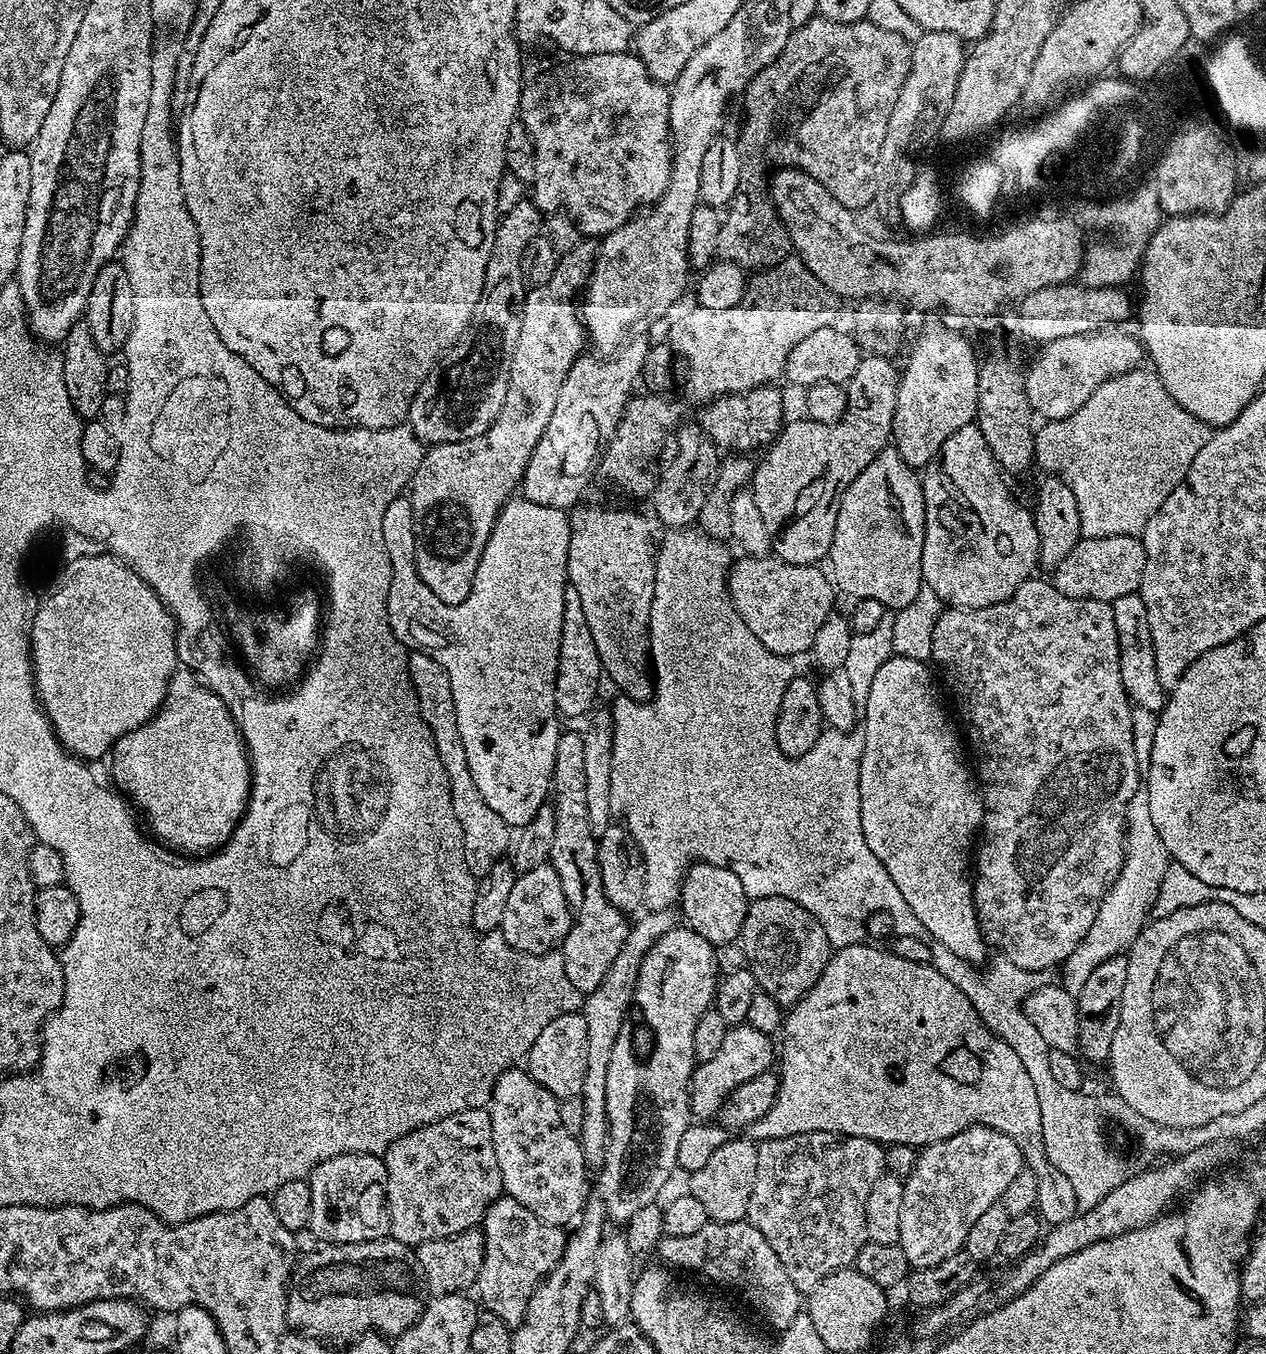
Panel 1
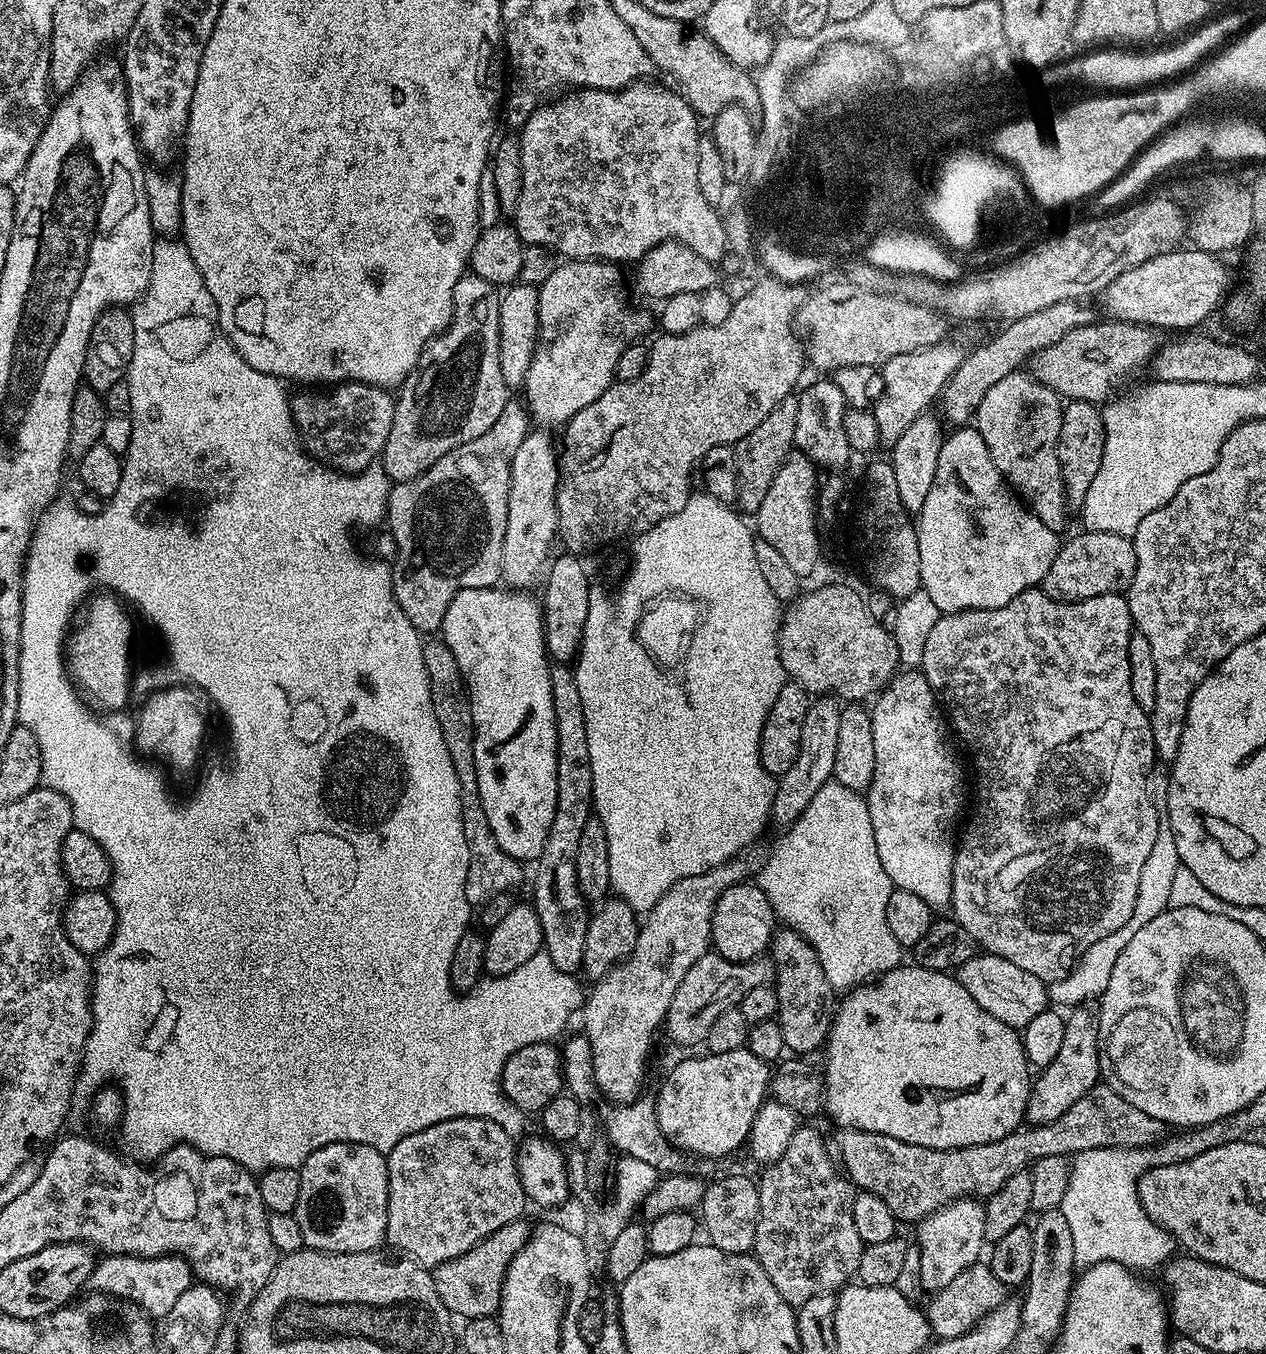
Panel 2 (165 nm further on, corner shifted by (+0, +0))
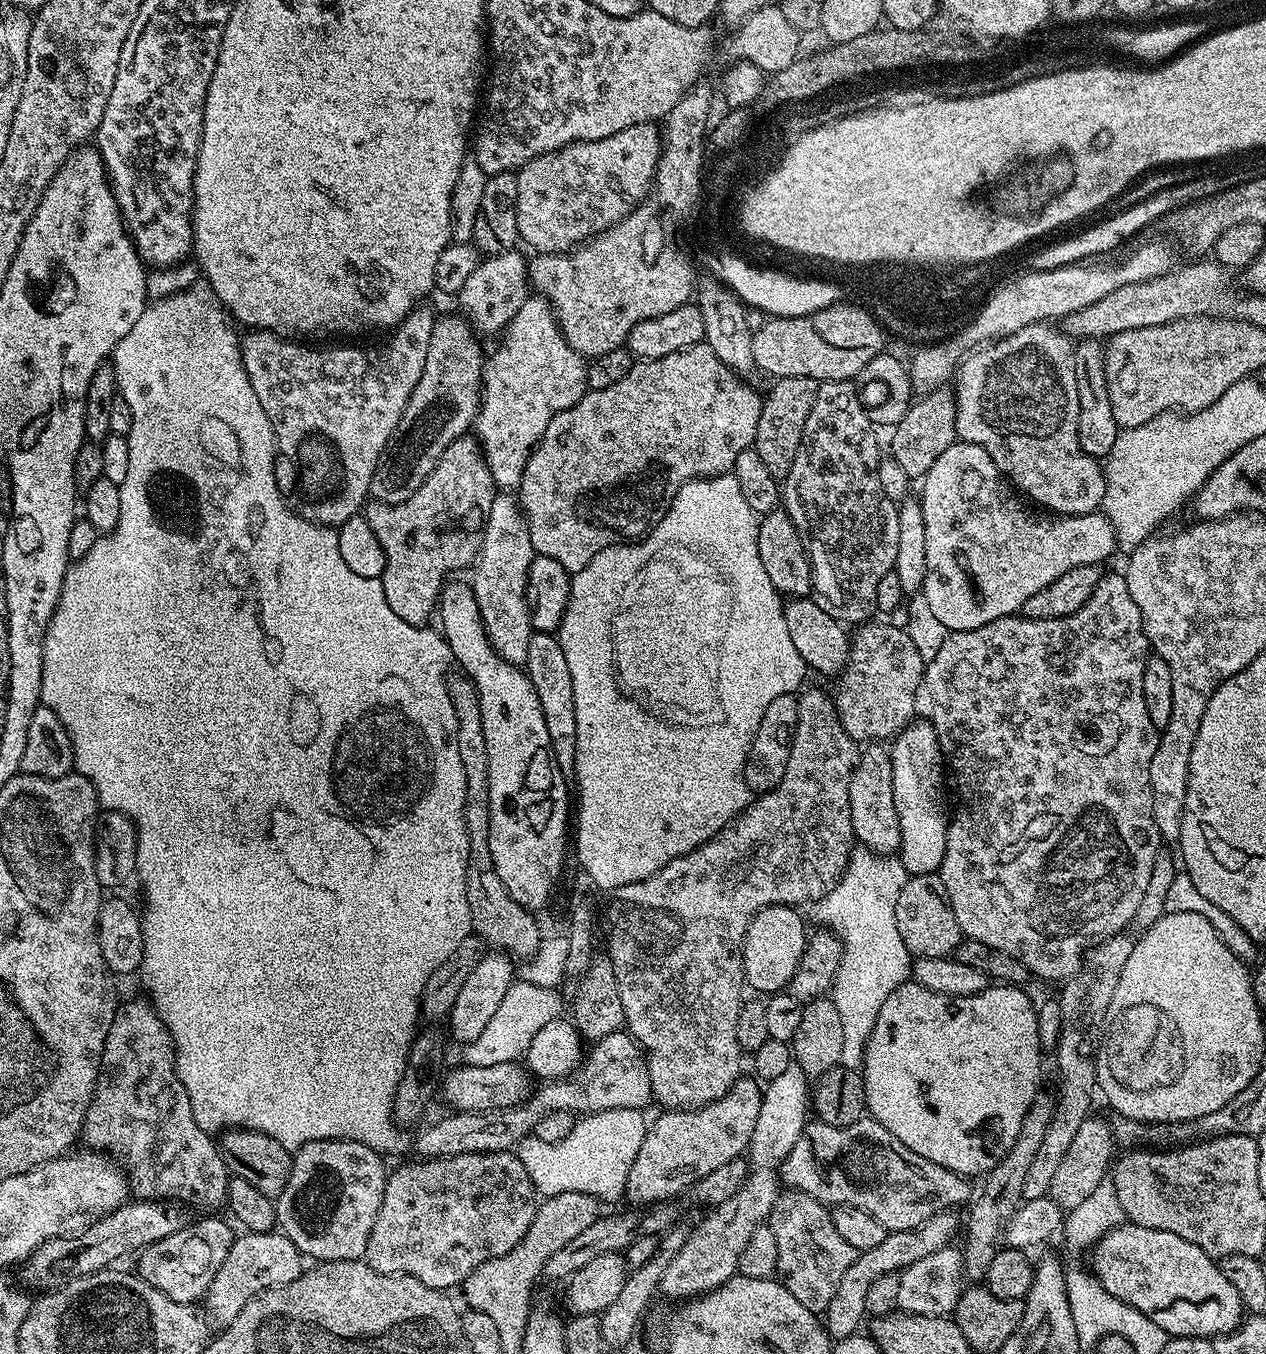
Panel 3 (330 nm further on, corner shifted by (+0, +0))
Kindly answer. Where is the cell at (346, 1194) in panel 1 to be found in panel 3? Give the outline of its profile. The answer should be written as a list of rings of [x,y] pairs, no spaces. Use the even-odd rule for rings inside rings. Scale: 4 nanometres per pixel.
[[[315,1140],[306,1146],[295,1149],[292,1158],[292,1169],[290,1170],[290,1182],[282,1190],[282,1194],[275,1197],[276,1222],[279,1231],[294,1242],[294,1246],[305,1257],[313,1256],[313,1261],[323,1262],[326,1260],[359,1260],[366,1250],[366,1242],[370,1242],[370,1230],[374,1230],[374,1218],[378,1218],[378,1206],[382,1206],[384,1197],[384,1181],[386,1179],[385,1161],[380,1153],[370,1150],[370,1146],[362,1146],[362,1142],[350,1142],[349,1140]]]

